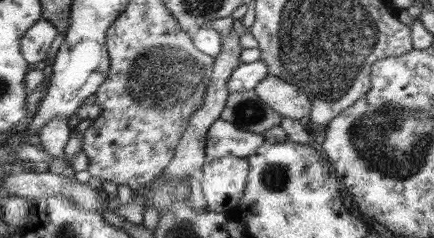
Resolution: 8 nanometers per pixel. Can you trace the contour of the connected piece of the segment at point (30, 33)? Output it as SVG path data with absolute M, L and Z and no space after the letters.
M41 18L21 37L20 49L24 59L34 64L46 61L47 53L58 34L58 29L52 23Z

